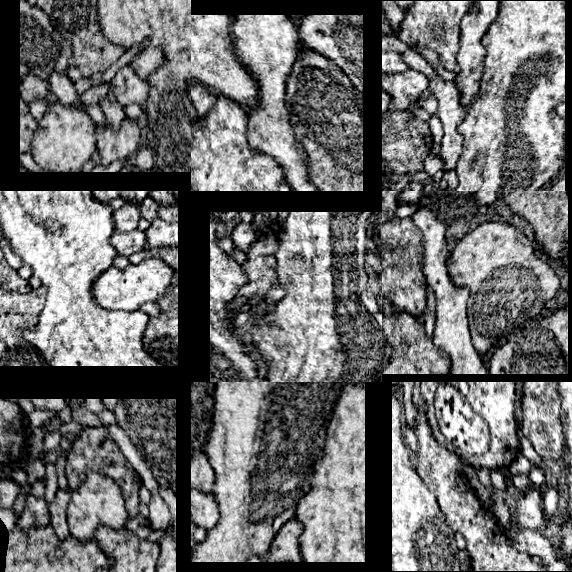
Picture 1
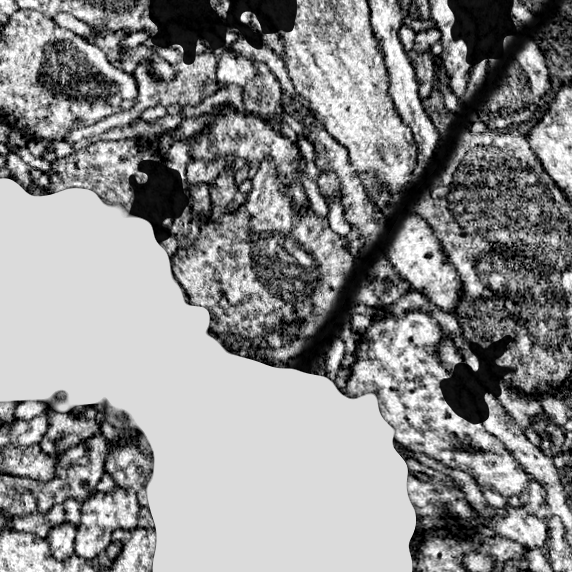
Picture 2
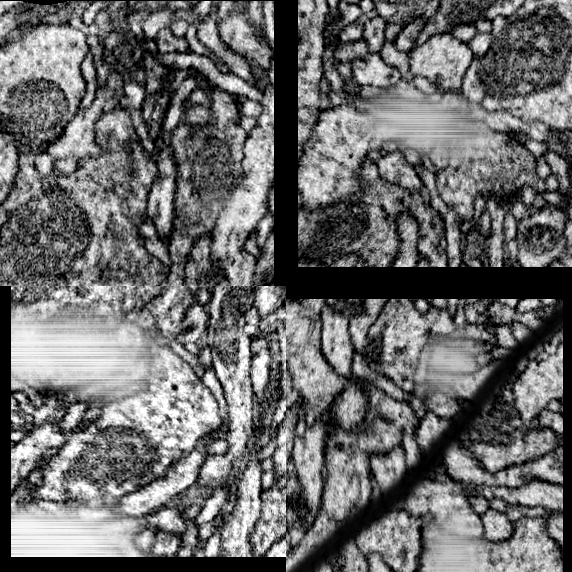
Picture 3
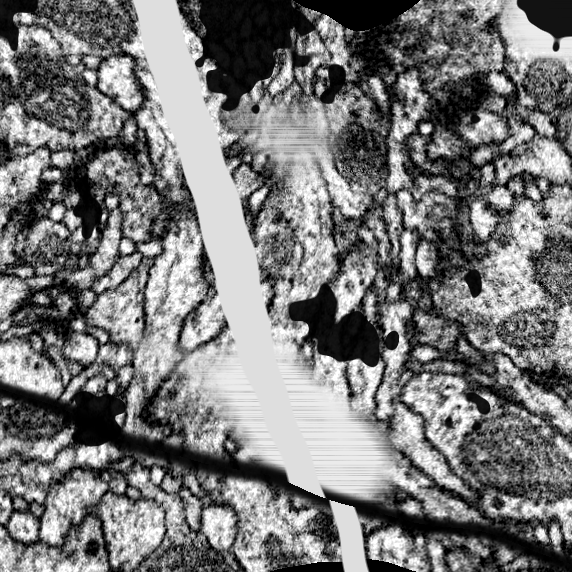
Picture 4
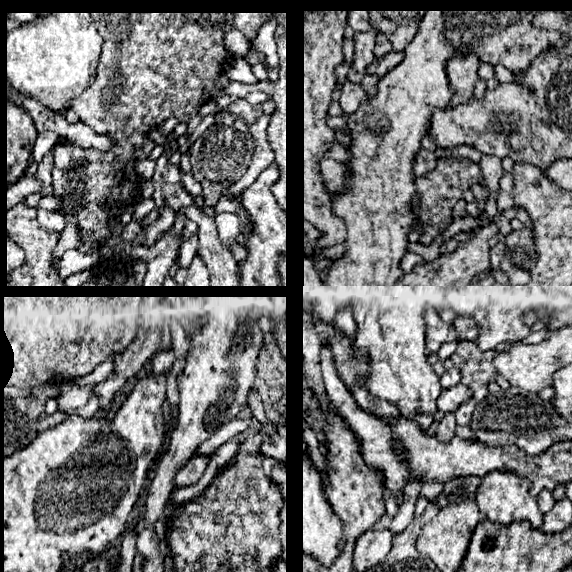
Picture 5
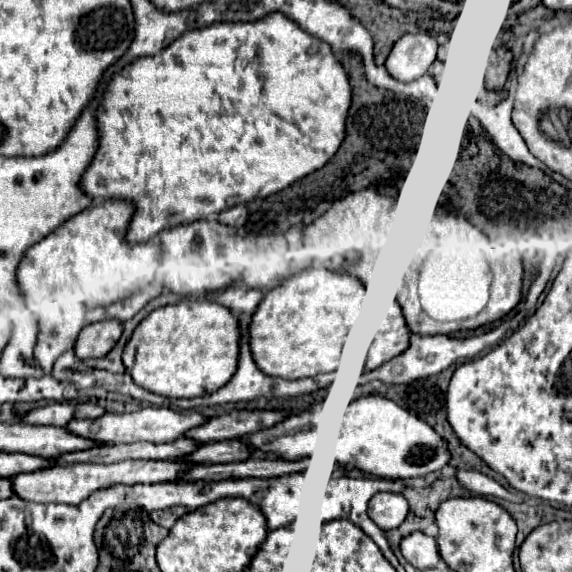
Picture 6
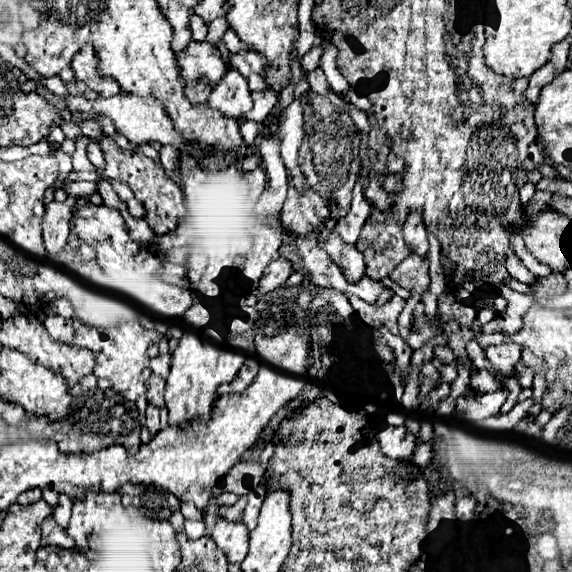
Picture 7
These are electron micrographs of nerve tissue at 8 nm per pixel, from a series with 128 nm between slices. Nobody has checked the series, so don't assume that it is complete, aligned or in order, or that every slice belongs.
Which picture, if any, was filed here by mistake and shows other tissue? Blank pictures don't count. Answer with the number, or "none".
6

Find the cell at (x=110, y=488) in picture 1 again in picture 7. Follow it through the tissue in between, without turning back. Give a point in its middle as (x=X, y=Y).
(x=102, y=515)

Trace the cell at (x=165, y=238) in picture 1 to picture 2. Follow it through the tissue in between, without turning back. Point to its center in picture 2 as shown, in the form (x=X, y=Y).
(x=232, y=70)

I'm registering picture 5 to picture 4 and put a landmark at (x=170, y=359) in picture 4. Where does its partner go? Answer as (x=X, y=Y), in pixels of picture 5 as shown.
(x=383, y=341)

